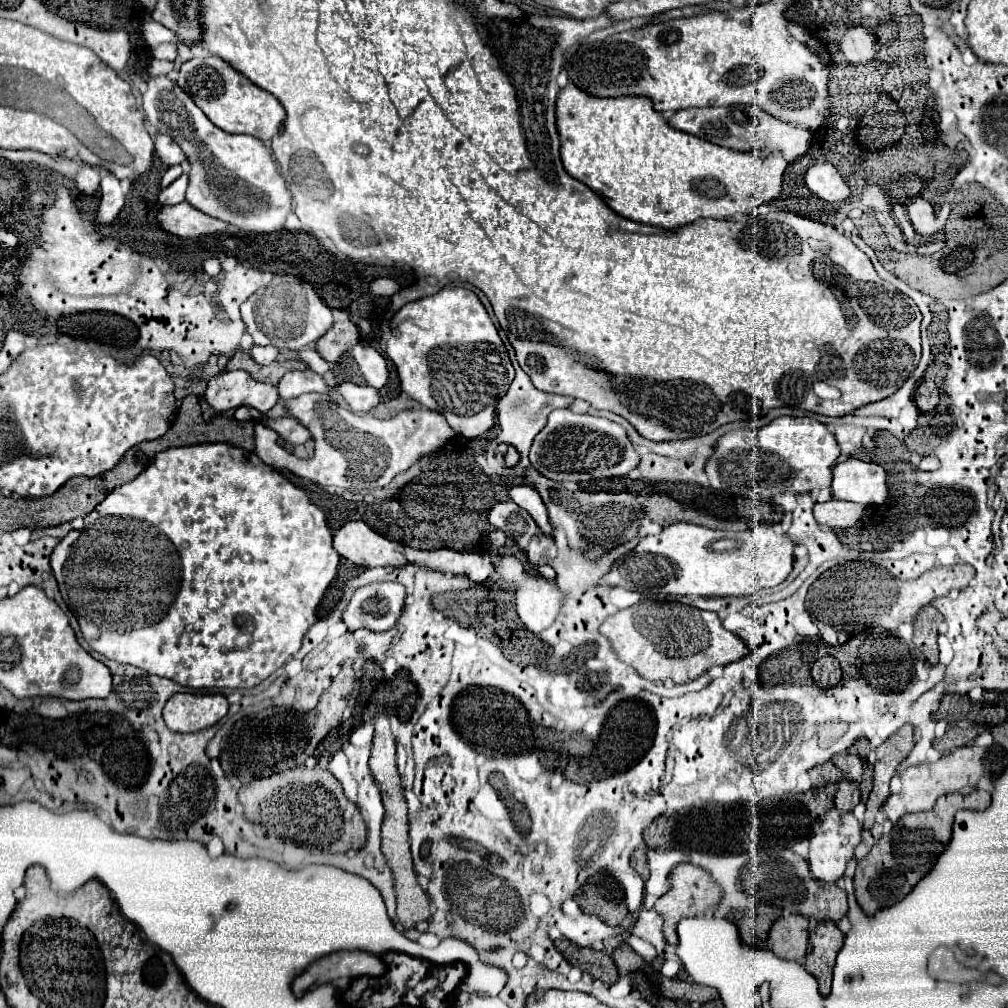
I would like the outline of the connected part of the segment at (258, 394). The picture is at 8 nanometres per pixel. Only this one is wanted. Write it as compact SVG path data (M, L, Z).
M236 370L210 378L204 398L216 414L236 410L240 406L250 406L266 414L278 404L278 390L272 384L256 382L250 374Z

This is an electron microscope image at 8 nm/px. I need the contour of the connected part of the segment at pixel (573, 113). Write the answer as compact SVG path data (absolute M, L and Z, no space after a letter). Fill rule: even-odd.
M568 84L558 94L556 124L566 172L600 194L618 216L634 222L676 230L692 224L696 218L730 220L736 214L750 214L760 204L776 200L782 192L782 170L786 170L786 160L780 152L762 158L754 152L736 152L694 138L692 134L682 134L668 126L648 98L590 98L574 84Z

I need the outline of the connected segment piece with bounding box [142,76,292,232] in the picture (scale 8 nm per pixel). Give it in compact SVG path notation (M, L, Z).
M150 76L146 84L148 88L142 94L146 120L154 124L158 132L170 134L192 164L186 202L208 216L248 232L274 232L284 224L286 214L292 210L292 198L284 178L276 172L268 148L258 138L222 132L168 76Z

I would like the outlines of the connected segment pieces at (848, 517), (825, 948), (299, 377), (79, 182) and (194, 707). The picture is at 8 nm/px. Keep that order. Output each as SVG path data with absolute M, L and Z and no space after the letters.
M830 500L824 504L816 504L814 508L816 522L830 528L852 528L862 516L864 506L858 506L854 502L842 502L842 500Z
M820 922L810 934L804 968L818 980L822 996L830 994L832 968L836 962L836 954L842 950L842 944L844 934L834 922Z
M294 370L286 372L282 380L278 382L280 398L290 400L294 396L306 394L306 392L330 392L330 388L324 384L324 380L312 372L312 370Z
M82 166L76 178L76 188L84 196L94 196L99 189L100 180L101 170L90 170L90 166Z
M174 694L164 706L164 722L174 732L198 732L214 726L228 712L228 700L220 694Z

